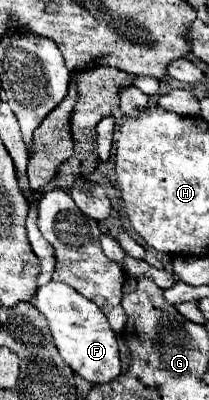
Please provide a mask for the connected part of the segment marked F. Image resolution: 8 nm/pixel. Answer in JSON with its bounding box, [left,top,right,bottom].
[31,282,121,384]

